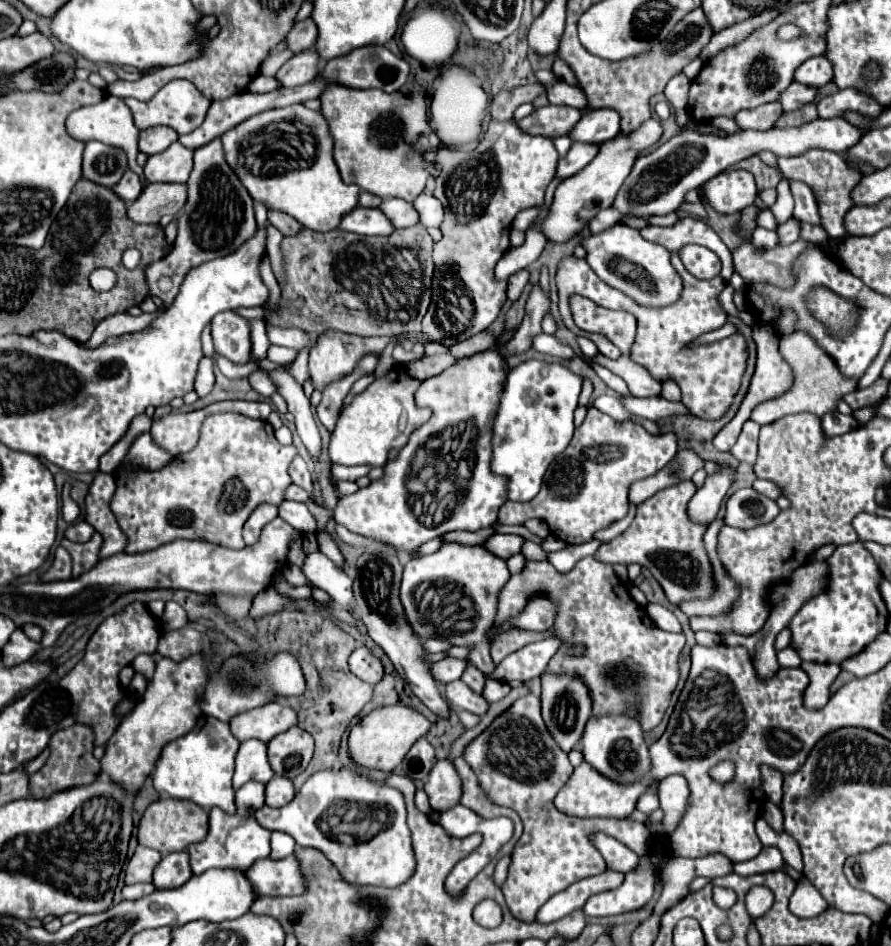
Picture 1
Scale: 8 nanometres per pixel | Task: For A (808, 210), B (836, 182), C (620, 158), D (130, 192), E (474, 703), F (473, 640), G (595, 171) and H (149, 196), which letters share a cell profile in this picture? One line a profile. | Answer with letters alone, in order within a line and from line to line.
A
B
C G
D
E
F
H

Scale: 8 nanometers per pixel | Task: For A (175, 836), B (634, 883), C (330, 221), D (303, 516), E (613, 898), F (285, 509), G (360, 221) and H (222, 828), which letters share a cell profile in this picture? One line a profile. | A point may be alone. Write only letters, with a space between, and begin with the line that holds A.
A
B E
C
D F
G
H

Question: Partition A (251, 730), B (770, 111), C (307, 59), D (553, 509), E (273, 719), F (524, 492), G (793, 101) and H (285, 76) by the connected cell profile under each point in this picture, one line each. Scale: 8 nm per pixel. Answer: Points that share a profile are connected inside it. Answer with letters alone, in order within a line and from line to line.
A E
B
C H
D
F
G

